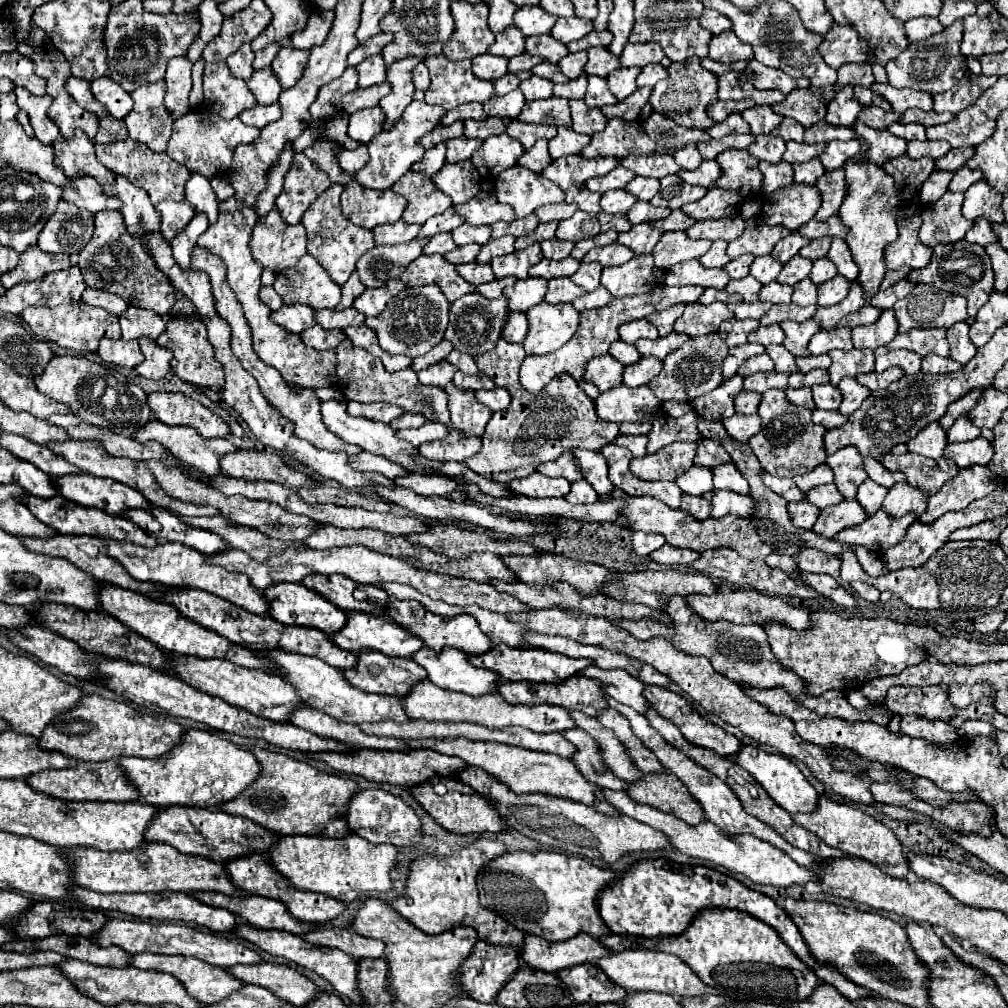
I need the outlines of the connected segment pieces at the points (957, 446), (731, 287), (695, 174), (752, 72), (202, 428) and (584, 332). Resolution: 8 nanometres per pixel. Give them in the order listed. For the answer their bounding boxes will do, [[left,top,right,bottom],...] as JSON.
[[944,437,994,469],[726,275,762,303],[678,161,722,189],[744,59,808,93],[148,393,230,437],[522,284,704,393]]

